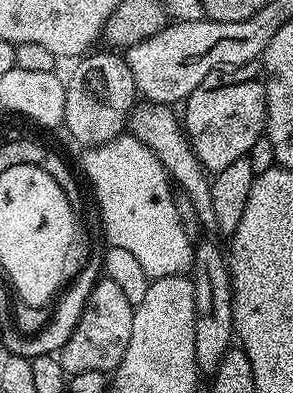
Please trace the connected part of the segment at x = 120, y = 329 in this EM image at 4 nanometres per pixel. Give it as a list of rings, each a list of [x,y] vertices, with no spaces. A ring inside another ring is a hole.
[[[107,276],[98,279],[91,287],[91,295],[87,295],[83,315],[79,315],[79,323],[75,323],[71,339],[67,339],[67,343],[59,351],[59,360],[66,374],[72,375],[79,371],[103,371],[107,375],[112,374],[127,351],[134,308],[127,295],[112,279]]]

